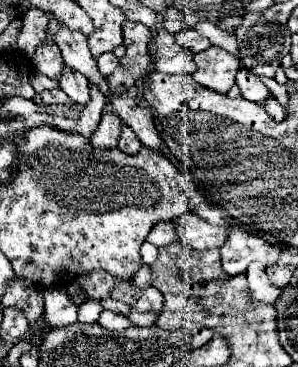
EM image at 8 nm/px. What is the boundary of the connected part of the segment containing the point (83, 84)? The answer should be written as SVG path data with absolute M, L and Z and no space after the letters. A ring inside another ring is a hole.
M65 67L65 71L63 71L63 75L61 75L61 79L59 79L59 87L61 87L75 103L85 105L85 103L89 103L89 99L91 99L91 95L89 95L89 81L87 81L81 73L77 73L77 71L69 69L69 67Z

